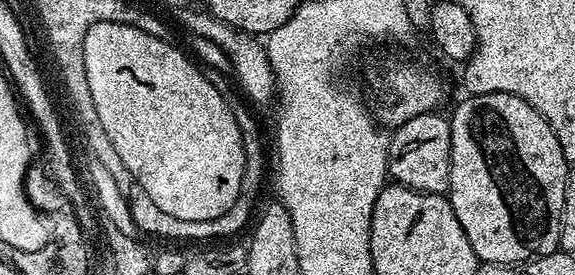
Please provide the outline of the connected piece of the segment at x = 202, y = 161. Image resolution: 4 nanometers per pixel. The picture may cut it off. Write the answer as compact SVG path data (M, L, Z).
M97 22L93 26L89 26L89 30L85 34L85 78L88 79L93 106L101 126L104 128L108 141L112 143L116 154L120 156L121 162L128 168L134 183L139 184L141 190L145 190L145 194L149 194L149 198L153 198L153 202L157 202L157 206L161 206L161 210L165 210L165 214L173 214L173 218L192 220L193 222L221 218L221 214L225 214L225 210L229 210L229 206L233 206L233 202L237 202L241 190L241 182L247 165L243 135L237 126L237 118L233 118L229 102L217 92L213 83L205 78L204 69L195 65L181 49L174 48L173 45L171 40L162 41L161 38L147 34L145 30L135 29L133 25Z

